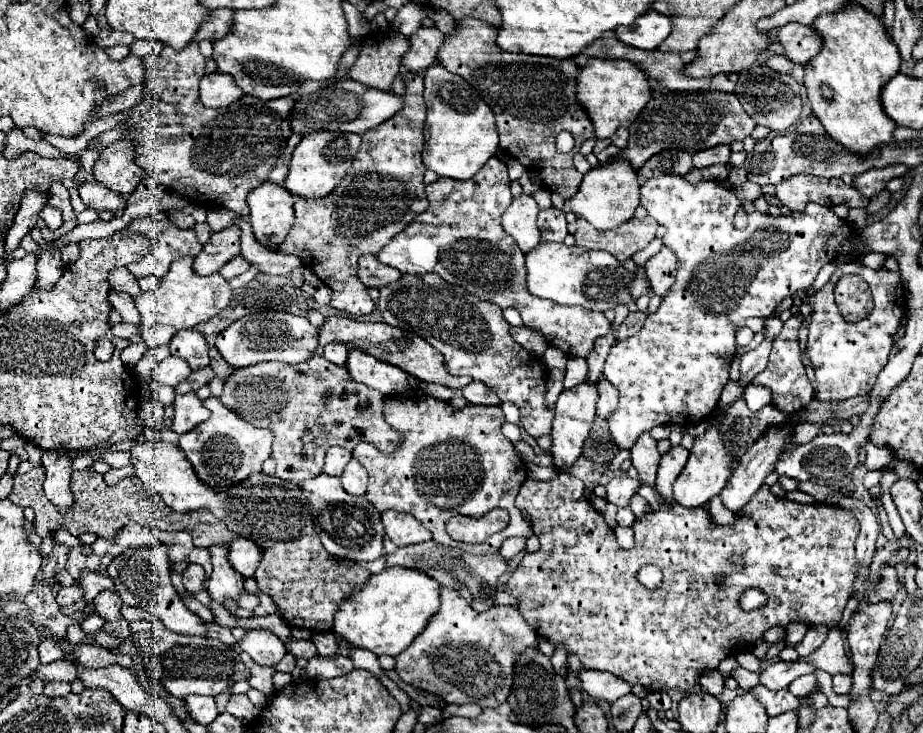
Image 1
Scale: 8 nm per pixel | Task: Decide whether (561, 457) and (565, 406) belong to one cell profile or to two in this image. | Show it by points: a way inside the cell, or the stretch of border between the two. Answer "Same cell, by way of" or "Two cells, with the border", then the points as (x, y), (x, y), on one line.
Same cell, by way of (559, 430)

